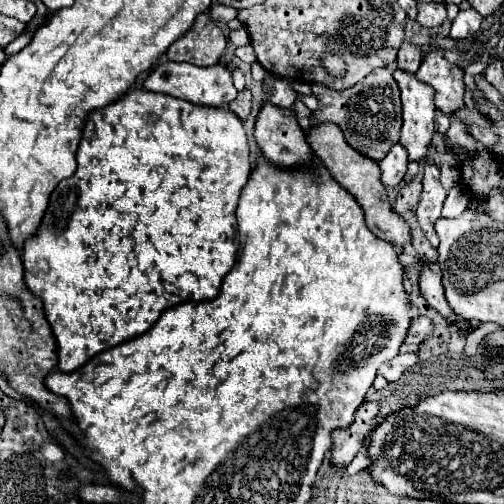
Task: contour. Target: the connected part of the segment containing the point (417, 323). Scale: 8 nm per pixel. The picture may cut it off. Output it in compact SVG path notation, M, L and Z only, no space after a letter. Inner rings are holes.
M417 316L411 320L411 326L409 326L409 332L407 336L403 338L405 344L419 344L423 342L429 334L433 332L433 324L427 316Z

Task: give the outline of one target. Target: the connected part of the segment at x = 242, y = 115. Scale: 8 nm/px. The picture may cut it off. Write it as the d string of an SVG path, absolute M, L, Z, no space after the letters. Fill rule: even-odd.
M237 94L235 102L229 106L233 110L233 114L239 120L247 120L249 112L251 112L251 94Z

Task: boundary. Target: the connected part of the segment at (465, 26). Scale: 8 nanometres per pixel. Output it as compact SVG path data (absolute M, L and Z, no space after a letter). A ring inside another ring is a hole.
M473 8L459 12L457 18L455 18L453 24L451 24L451 38L459 40L459 38L467 38L467 36L471 36L473 32L477 32L481 20L483 20L481 14L475 12Z

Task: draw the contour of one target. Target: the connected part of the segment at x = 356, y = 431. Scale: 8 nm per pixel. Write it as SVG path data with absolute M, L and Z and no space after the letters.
M363 402L355 412L355 422L347 430L333 432L335 448L333 448L331 464L335 468L349 464L355 458L355 454L363 448L367 436L373 430L373 418L377 416L377 412L379 412L377 402Z

